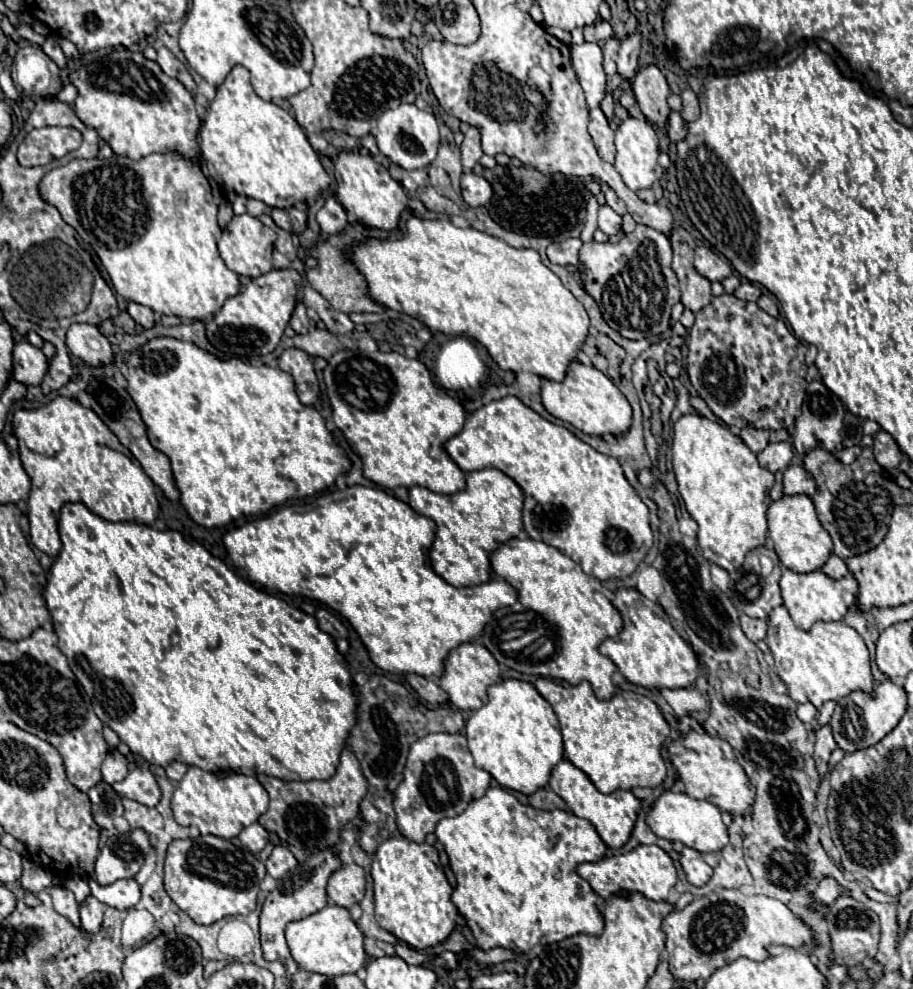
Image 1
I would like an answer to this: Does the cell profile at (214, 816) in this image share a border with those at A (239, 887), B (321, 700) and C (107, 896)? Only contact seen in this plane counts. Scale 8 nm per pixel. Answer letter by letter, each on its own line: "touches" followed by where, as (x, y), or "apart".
A: touches (216, 836)
B: touches (221, 769)
C: apart

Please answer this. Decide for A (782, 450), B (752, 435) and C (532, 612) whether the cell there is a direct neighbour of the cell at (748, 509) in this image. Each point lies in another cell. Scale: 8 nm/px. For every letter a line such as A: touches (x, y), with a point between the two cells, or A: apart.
A: touches (761, 466)
B: touches (744, 443)
C: apart

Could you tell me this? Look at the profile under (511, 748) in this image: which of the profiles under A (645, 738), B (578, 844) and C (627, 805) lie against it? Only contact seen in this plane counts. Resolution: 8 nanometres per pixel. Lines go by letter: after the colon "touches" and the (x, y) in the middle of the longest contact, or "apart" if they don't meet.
A: touches (554, 714)
B: touches (505, 787)
C: touches (551, 770)

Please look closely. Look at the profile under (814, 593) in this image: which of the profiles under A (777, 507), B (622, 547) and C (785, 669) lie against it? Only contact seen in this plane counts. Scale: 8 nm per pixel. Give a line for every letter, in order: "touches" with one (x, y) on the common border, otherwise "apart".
A: touches (800, 572)
B: apart
C: touches (812, 625)

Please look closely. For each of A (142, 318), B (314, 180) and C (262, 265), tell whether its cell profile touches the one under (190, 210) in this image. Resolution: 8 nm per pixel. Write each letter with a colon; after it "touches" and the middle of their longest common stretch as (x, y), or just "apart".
A: touches (143, 305)
B: touches (209, 174)
C: touches (222, 258)

